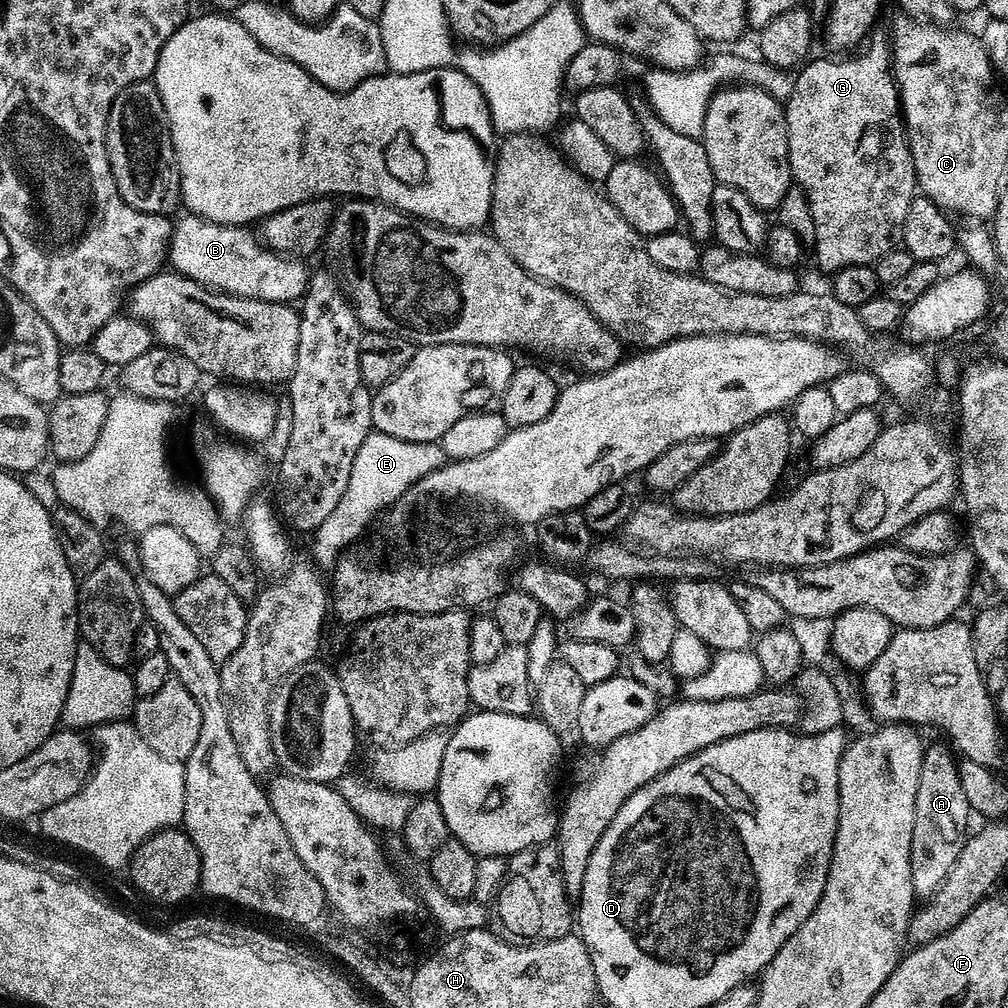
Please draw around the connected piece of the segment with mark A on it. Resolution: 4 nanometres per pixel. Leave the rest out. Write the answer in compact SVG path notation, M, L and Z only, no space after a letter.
M948 746L929 747L924 753L922 782L918 786L918 810L912 843L914 890L921 901L931 900L950 878L958 858L962 858L964 847L968 845L968 819L973 819L973 816L972 804L962 786L960 766L953 749Z

